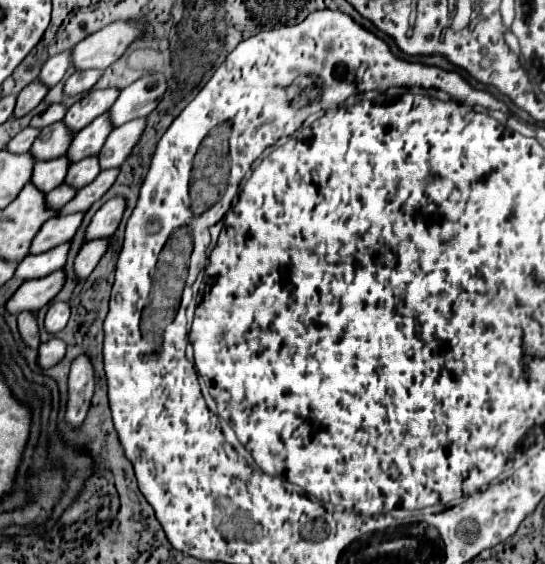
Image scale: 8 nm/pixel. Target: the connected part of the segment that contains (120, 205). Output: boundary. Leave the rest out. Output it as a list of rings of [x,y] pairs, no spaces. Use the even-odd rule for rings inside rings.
[[[113,197],[109,199],[93,217],[93,221],[89,223],[87,231],[85,231],[85,239],[91,241],[91,239],[109,239],[113,237],[113,233],[117,231],[121,219],[123,219],[123,213],[125,213],[125,199],[123,197]]]

